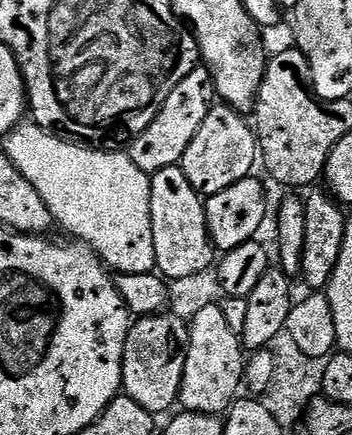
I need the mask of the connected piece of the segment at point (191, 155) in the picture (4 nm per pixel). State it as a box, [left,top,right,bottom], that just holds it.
[180,104,259,196]

